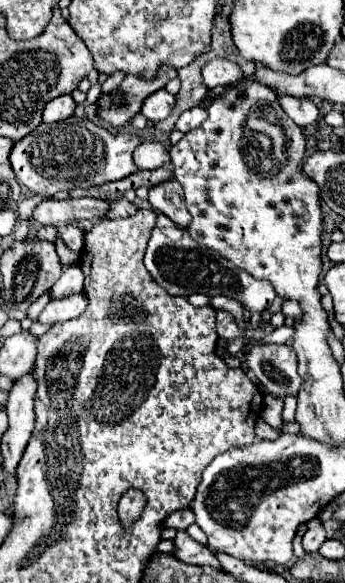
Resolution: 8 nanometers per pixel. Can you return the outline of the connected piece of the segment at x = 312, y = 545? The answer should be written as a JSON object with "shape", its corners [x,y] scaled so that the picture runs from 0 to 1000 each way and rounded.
{"shape":[[[901,890],[901,894],[890,897],[890,914],[878,918],[878,942],[884,942],[890,949],[913,949],[913,945],[925,945],[930,931],[936,931],[942,925],[948,925],[948,918],[942,918],[936,897],[930,897],[925,890]]]}

